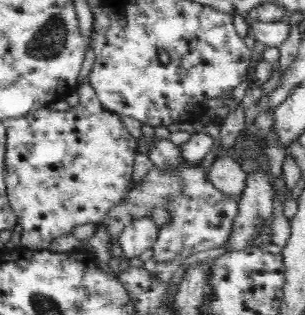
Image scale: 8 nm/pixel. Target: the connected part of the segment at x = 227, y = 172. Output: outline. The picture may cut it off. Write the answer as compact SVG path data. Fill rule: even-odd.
M227 154L215 157L207 169L210 181L223 195L230 195L233 199L240 199L245 189L245 170L237 160Z

